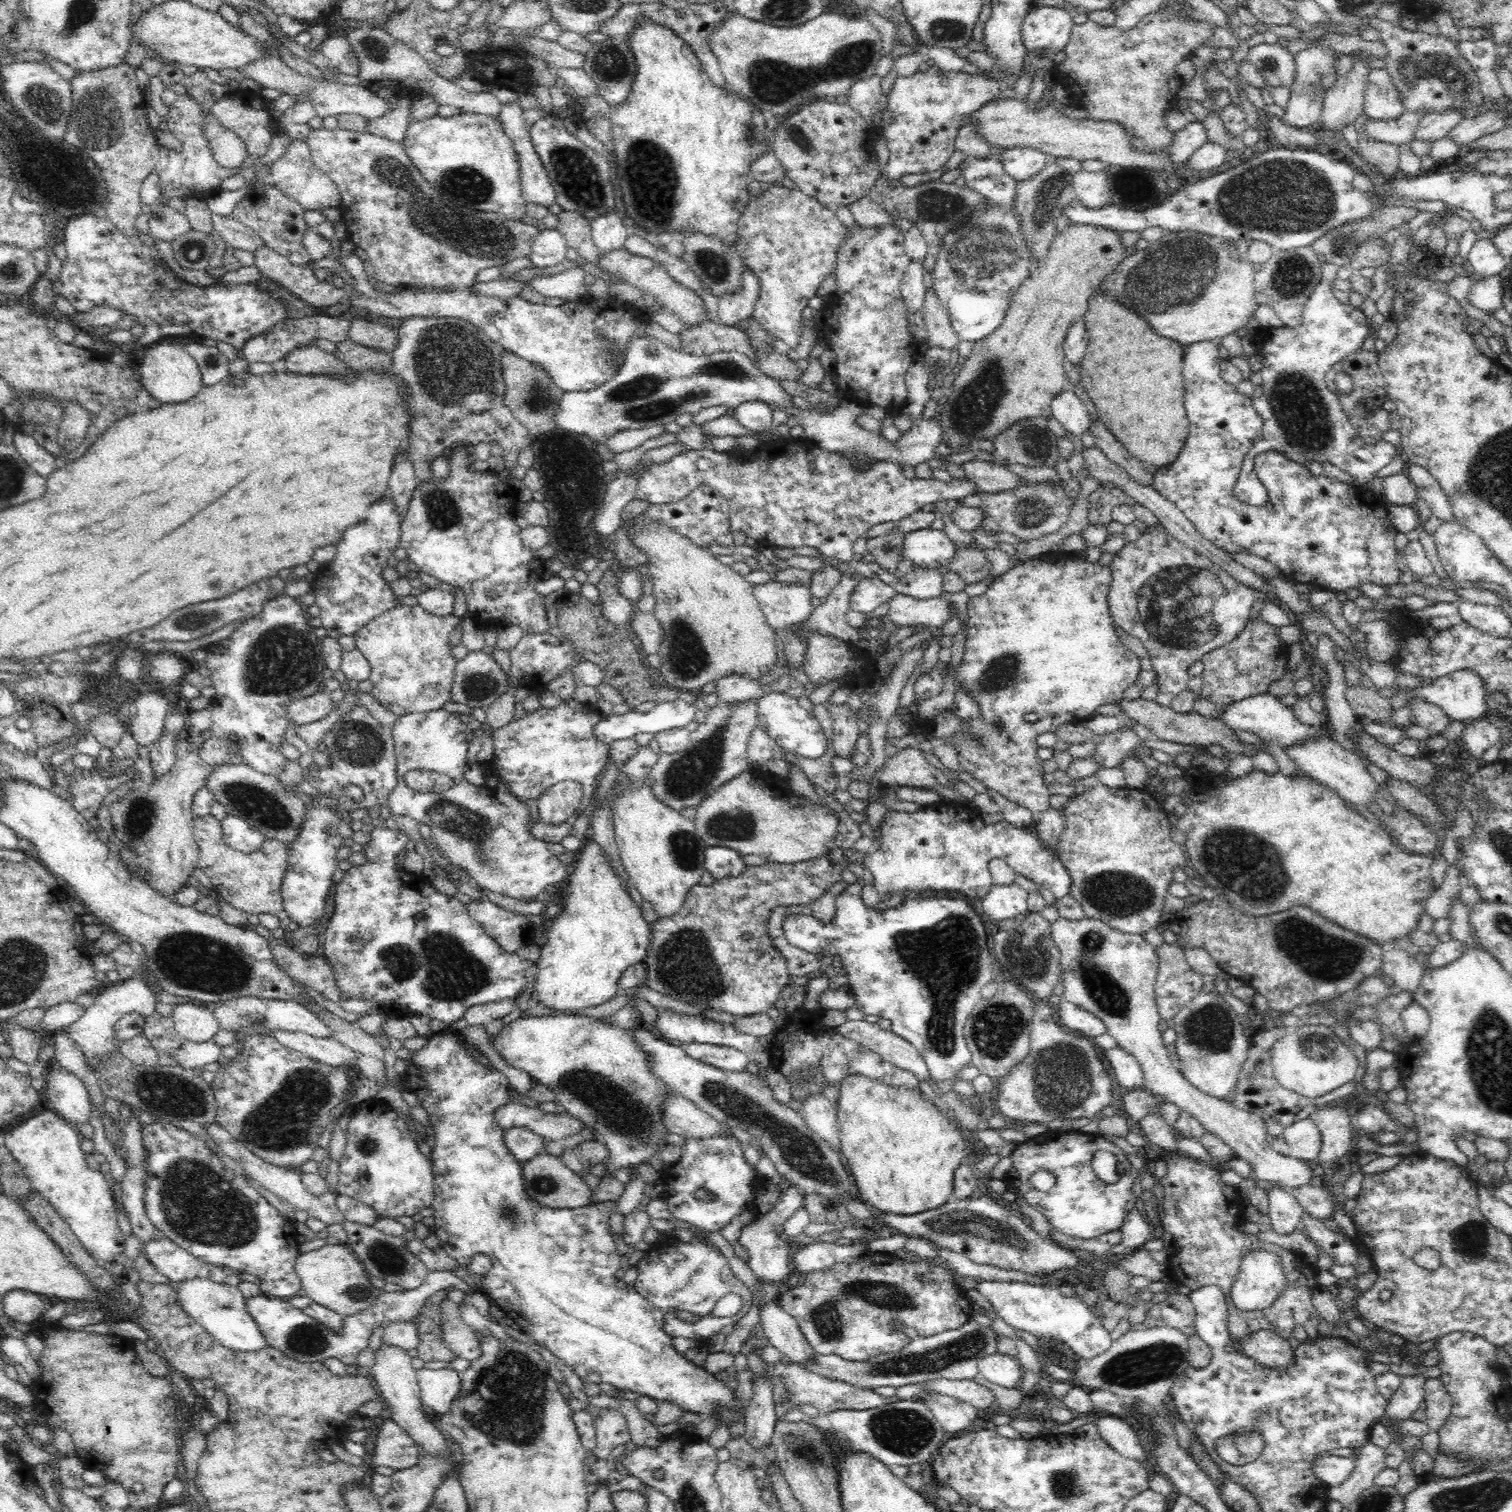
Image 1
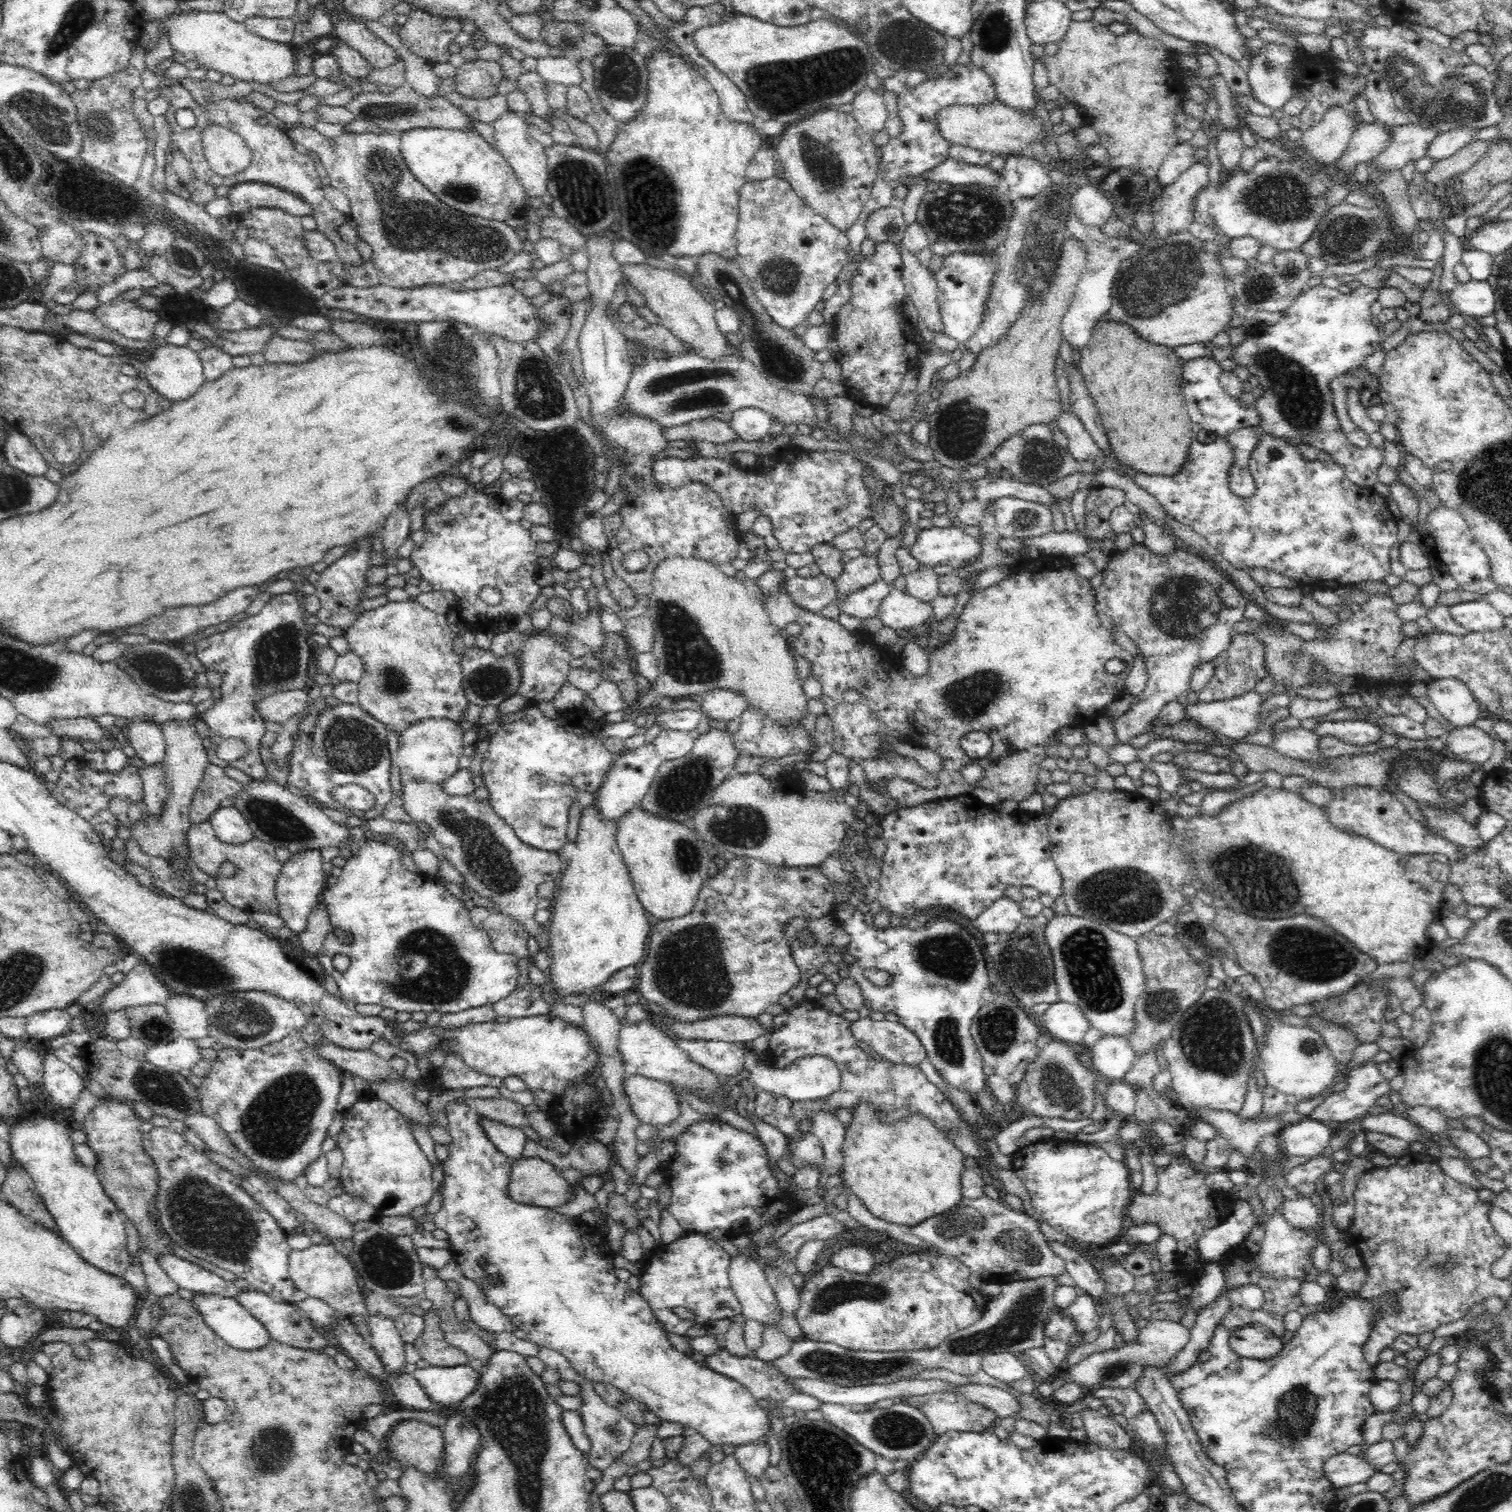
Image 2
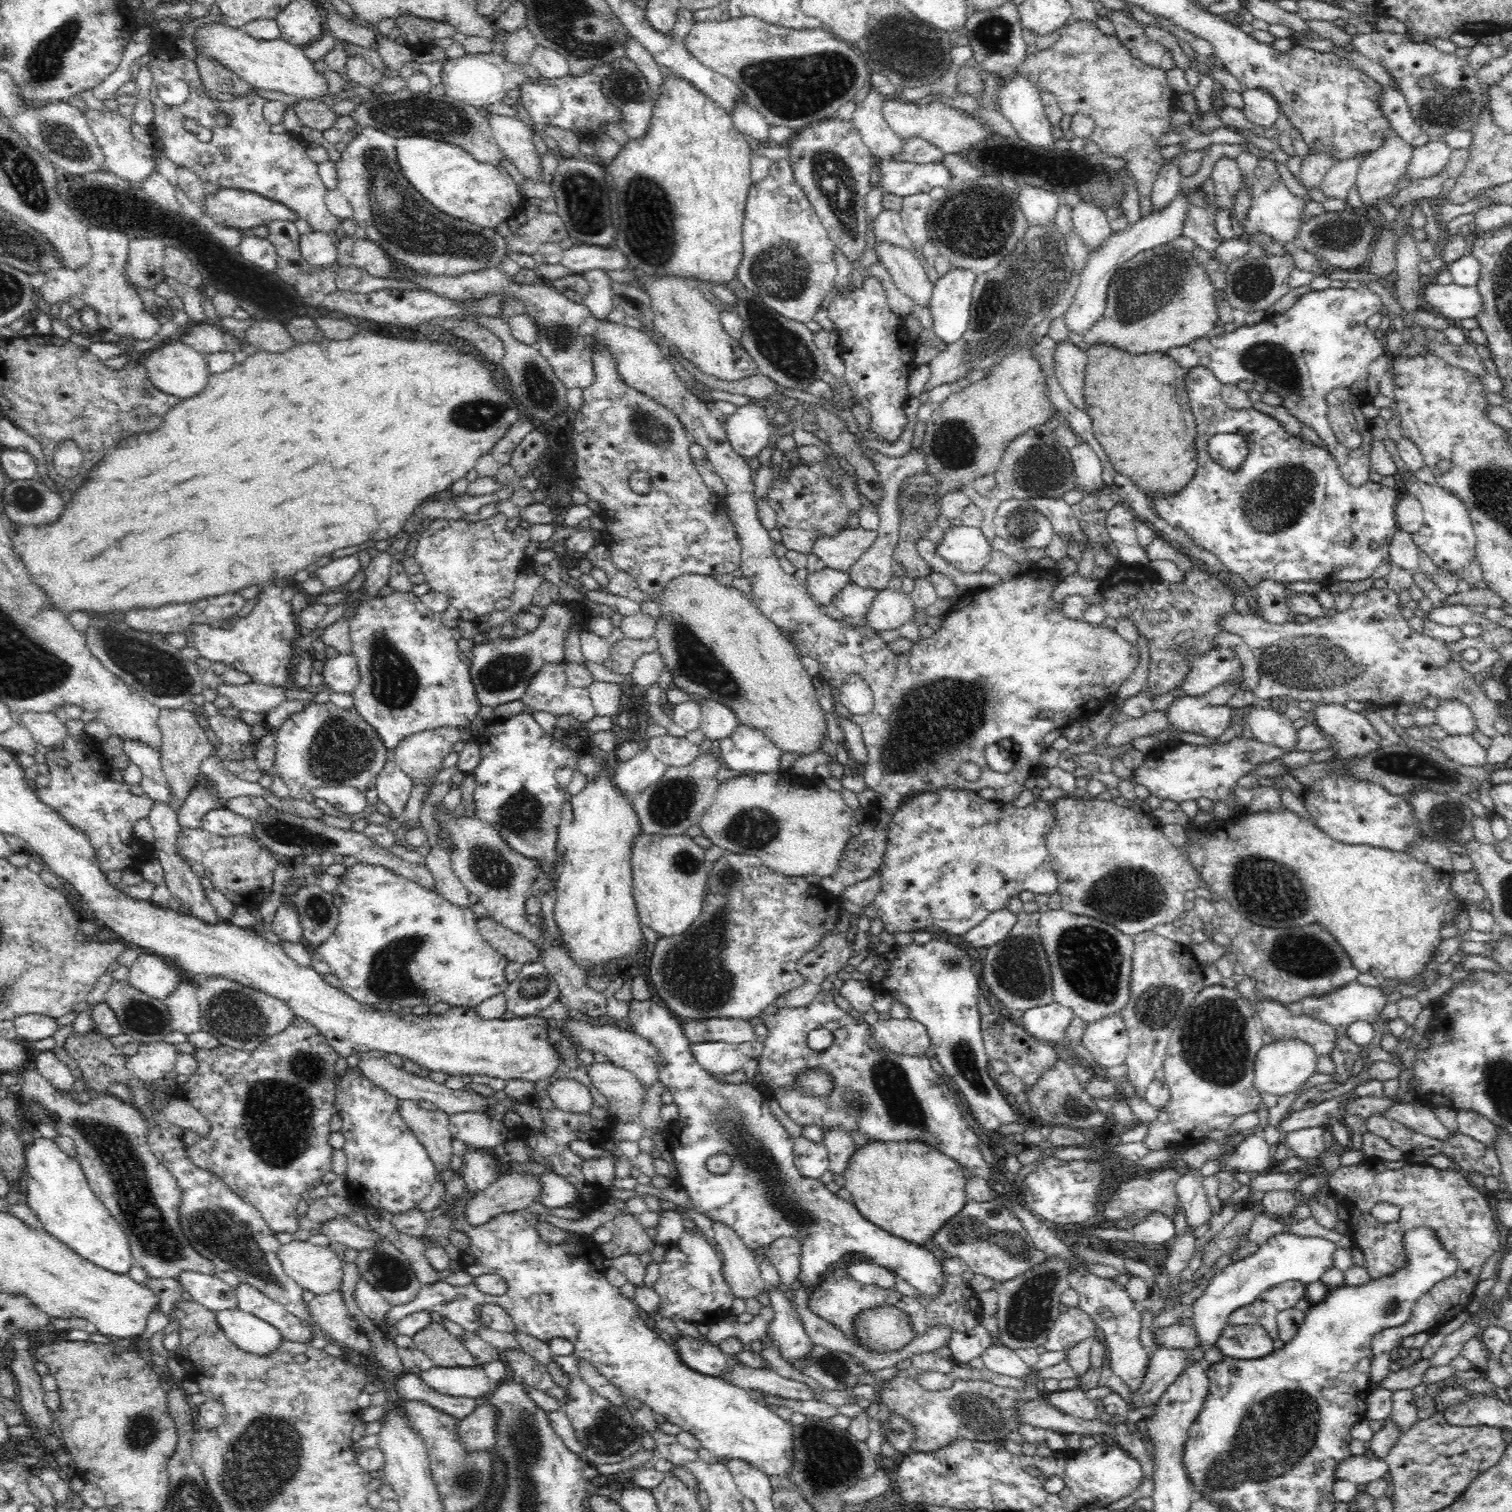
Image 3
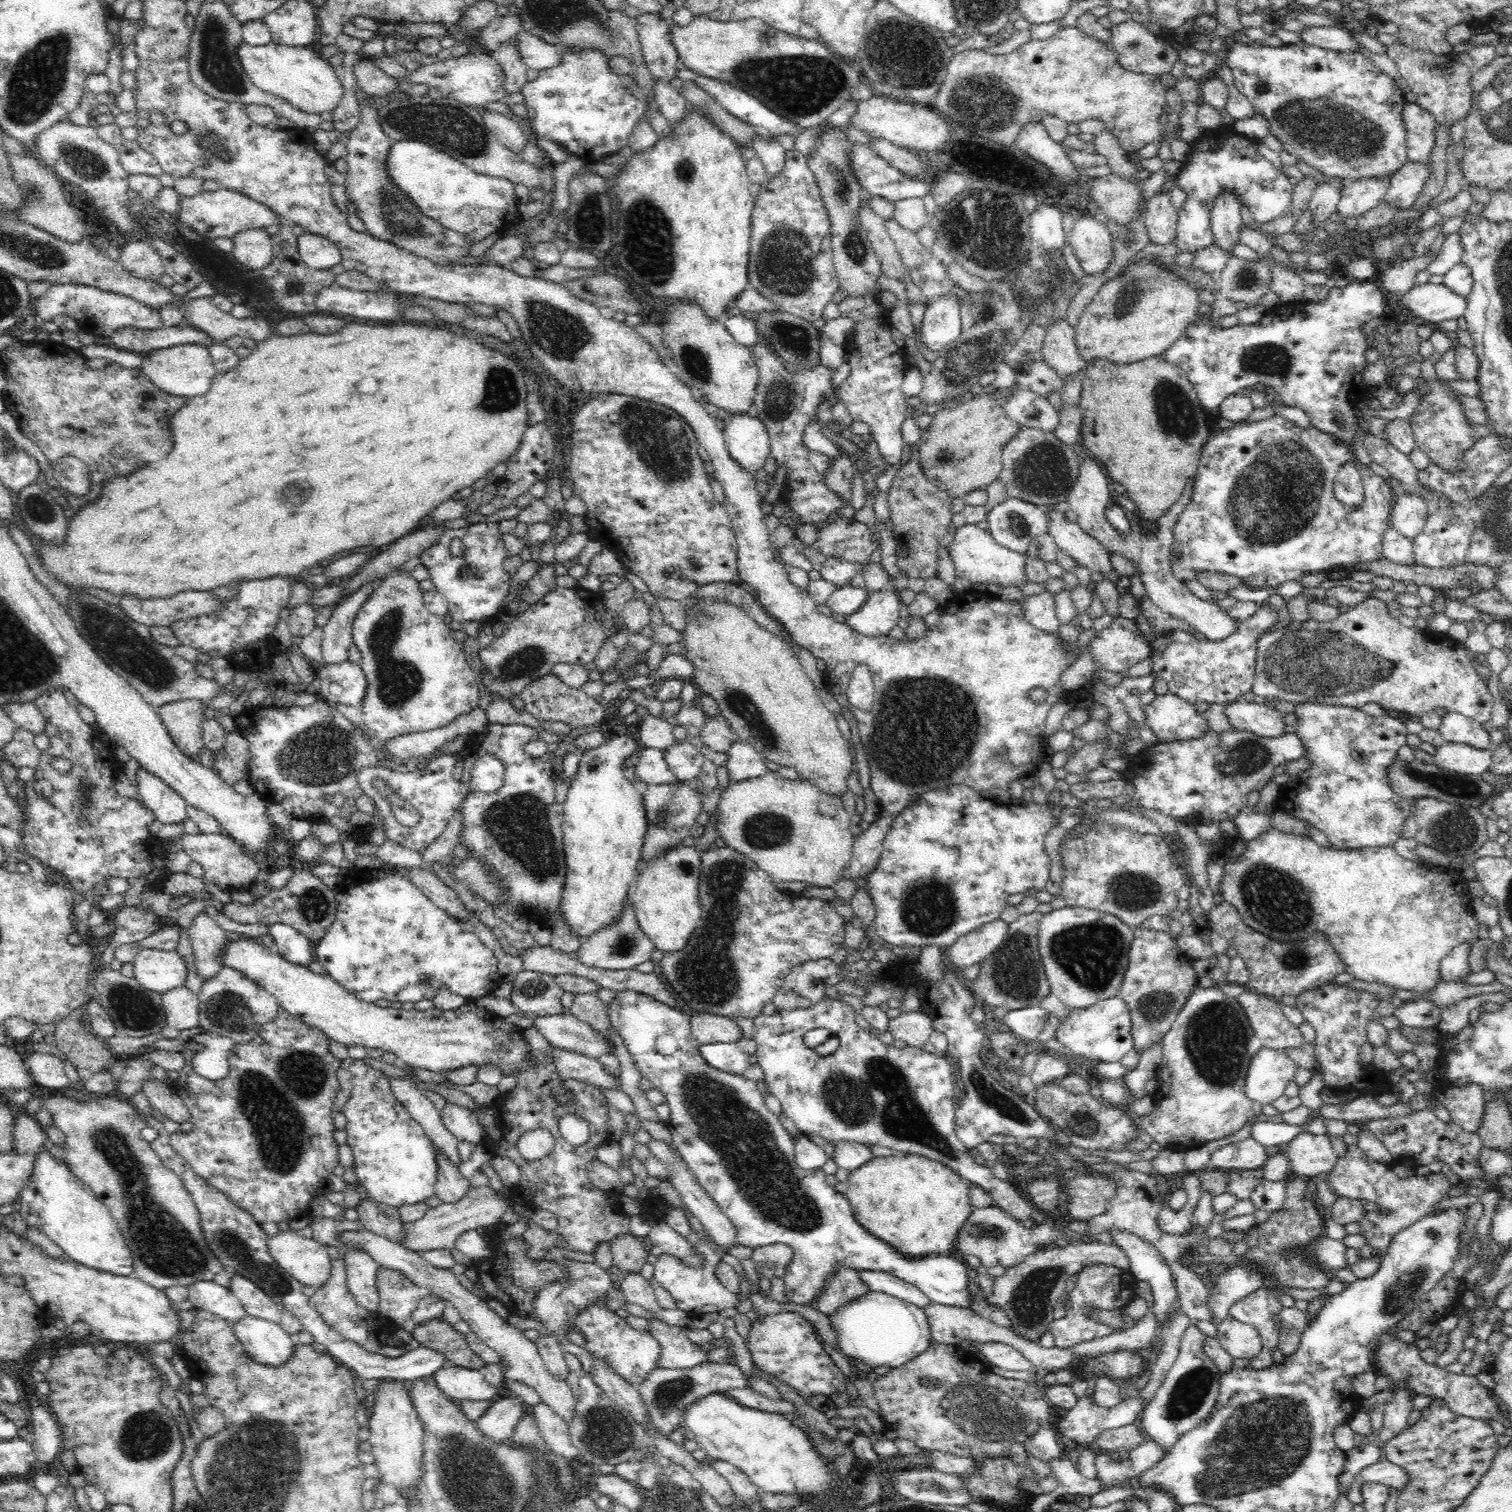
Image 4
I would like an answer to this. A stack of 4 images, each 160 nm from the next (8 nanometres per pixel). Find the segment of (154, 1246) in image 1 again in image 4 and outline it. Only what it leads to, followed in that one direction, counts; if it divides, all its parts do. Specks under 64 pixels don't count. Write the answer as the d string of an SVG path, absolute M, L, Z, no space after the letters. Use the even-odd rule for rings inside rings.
M196 1281L187 1287L188 1299L196 1309L204 1309L229 1323L238 1322L243 1316L248 1315L229 1287L215 1281Z

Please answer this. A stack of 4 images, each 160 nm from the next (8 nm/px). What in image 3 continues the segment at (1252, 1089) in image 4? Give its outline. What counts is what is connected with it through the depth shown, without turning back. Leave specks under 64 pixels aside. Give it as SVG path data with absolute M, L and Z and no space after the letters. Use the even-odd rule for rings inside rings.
M1280 1039L1264 1045L1255 1058L1254 1088L1259 1093L1284 1096L1290 1092L1298 1093L1300 1086L1318 1072L1316 1058L1318 1053L1307 1042L1298 1039Z

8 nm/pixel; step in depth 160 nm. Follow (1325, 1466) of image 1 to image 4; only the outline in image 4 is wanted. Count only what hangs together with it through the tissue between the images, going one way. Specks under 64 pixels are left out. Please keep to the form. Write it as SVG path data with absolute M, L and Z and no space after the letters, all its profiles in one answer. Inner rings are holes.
M1380 1461L1364 1468L1356 1476L1356 1486L1363 1486L1366 1482L1378 1482L1388 1486L1392 1492L1400 1492L1408 1484L1408 1473L1402 1467L1389 1461Z

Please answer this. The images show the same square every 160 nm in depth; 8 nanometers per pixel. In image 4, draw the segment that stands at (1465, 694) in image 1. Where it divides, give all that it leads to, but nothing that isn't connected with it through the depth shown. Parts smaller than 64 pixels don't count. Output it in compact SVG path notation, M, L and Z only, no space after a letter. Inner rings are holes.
M1448 711L1441 717L1439 731L1445 742L1464 743L1476 749L1487 749L1489 747L1489 735L1482 725L1458 711Z

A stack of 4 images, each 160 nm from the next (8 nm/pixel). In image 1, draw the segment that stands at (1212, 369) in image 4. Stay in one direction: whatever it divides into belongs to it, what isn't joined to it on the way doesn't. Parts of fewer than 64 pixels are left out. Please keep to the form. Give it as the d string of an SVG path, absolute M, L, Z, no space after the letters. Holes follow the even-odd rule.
M1320 282L1314 286L1312 294L1308 296L1302 309L1302 322L1296 328L1287 326L1263 328L1257 335L1255 346L1257 351L1254 363L1262 372L1262 384L1256 386L1258 398L1252 398L1255 412L1263 419L1264 425L1261 437L1253 443L1252 449L1244 458L1241 470L1234 484L1234 494L1238 500L1250 506L1262 506L1268 502L1268 489L1255 473L1255 459L1269 451L1280 452L1288 456L1288 459L1302 465L1307 462L1326 463L1338 466L1340 470L1347 472L1355 480L1355 484L1366 486L1384 466L1388 466L1394 456L1400 452L1398 446L1392 446L1382 440L1376 445L1370 445L1358 437L1354 426L1349 422L1347 415L1339 404L1339 398L1332 393L1325 382L1328 370L1352 354L1362 349L1364 339L1374 334L1370 321L1364 312L1350 303L1340 303L1332 293L1331 282Z

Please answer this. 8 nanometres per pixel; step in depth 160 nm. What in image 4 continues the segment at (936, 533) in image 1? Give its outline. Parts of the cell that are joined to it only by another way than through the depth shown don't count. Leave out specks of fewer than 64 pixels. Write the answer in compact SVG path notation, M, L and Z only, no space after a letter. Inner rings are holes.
M965 524L957 528L948 550L955 564L956 581L952 589L956 597L974 583L996 583L1020 590L1018 586L1028 581L1025 575L1026 555L1004 548L992 538L990 532L977 525Z

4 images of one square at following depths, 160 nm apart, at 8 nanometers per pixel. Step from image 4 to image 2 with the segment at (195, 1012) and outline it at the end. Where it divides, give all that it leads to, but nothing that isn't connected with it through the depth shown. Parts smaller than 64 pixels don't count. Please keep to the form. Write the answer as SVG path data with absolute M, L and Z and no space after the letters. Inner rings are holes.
M172 994L165 1005L170 1018L174 1020L180 1037L198 1040L209 1035L208 1015L205 1011L205 1000L190 995Z

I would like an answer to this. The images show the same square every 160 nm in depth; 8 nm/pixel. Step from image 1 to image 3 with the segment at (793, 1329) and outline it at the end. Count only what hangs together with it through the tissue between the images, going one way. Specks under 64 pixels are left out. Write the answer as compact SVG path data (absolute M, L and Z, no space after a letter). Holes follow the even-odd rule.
M712 1220L711 1241L722 1252L723 1277L735 1298L758 1298L768 1287L758 1269L752 1249L748 1248L731 1226Z

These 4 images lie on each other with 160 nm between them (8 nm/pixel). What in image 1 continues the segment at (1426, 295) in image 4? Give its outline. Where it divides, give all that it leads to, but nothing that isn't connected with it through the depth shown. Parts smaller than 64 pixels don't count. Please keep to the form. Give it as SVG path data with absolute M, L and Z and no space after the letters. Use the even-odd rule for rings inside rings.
M1500 275L1484 277L1484 280L1474 283L1468 292L1468 301L1485 313L1493 313L1498 308L1503 307L1502 296L1504 296L1504 289L1502 289Z

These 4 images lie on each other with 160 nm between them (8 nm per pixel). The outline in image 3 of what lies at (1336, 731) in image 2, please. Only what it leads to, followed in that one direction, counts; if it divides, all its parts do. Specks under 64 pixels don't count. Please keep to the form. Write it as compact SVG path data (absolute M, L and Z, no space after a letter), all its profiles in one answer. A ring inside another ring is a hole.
M1314 722L1307 723L1297 732L1296 746L1292 750L1284 750L1277 746L1260 742L1256 738L1246 739L1236 737L1224 744L1194 745L1191 743L1179 742L1175 749L1163 747L1159 751L1154 751L1146 755L1144 762L1133 772L1133 782L1142 784L1162 800L1172 800L1179 805L1184 800L1198 800L1201 796L1209 798L1212 802L1223 801L1229 804L1229 808L1237 812L1235 794L1233 786L1236 781L1245 774L1254 773L1258 765L1280 759L1286 751L1318 751L1330 746L1330 739L1320 731Z

